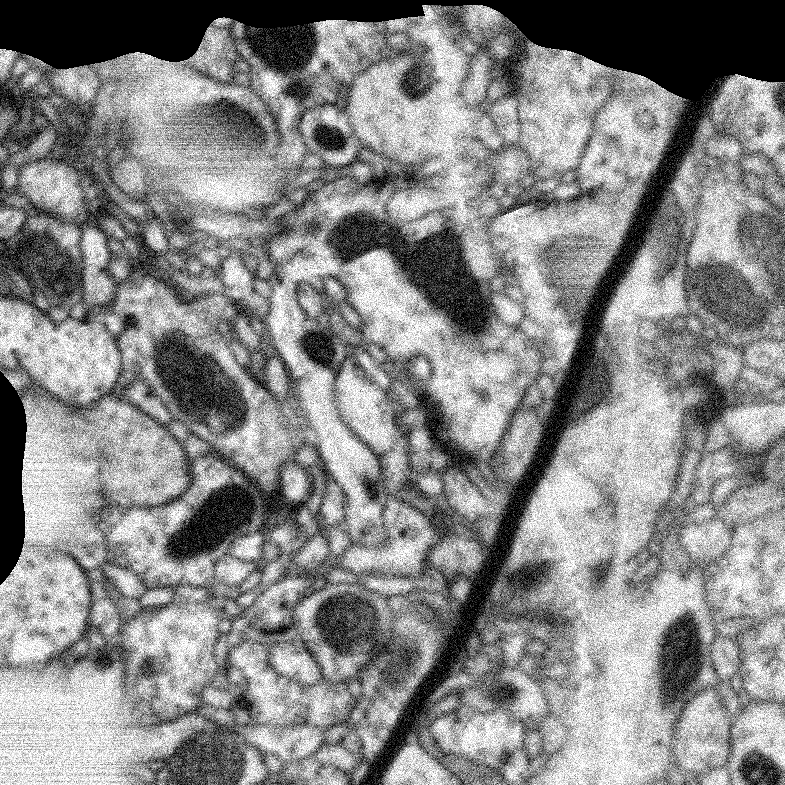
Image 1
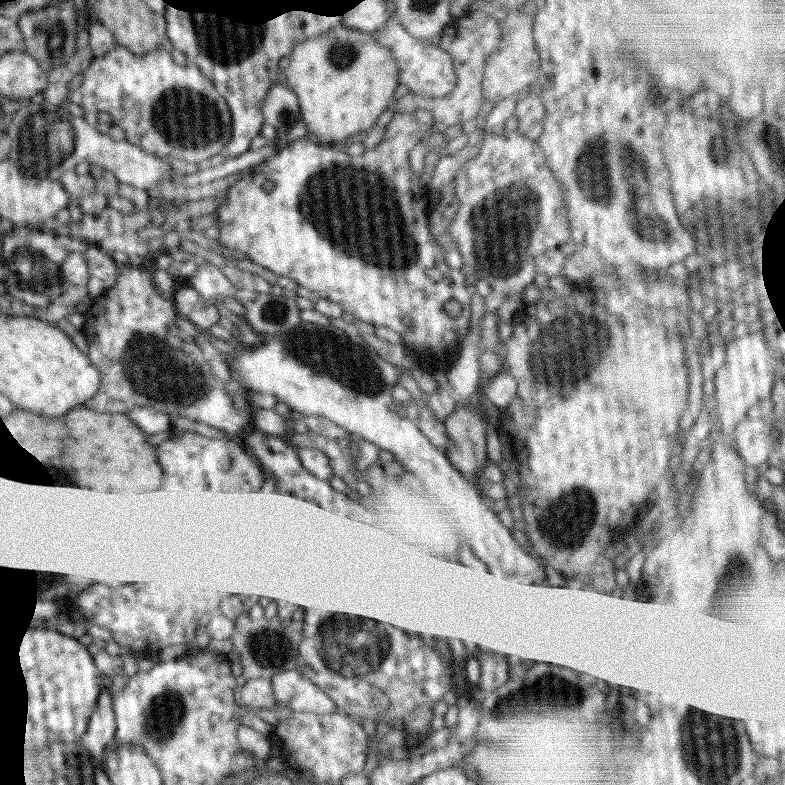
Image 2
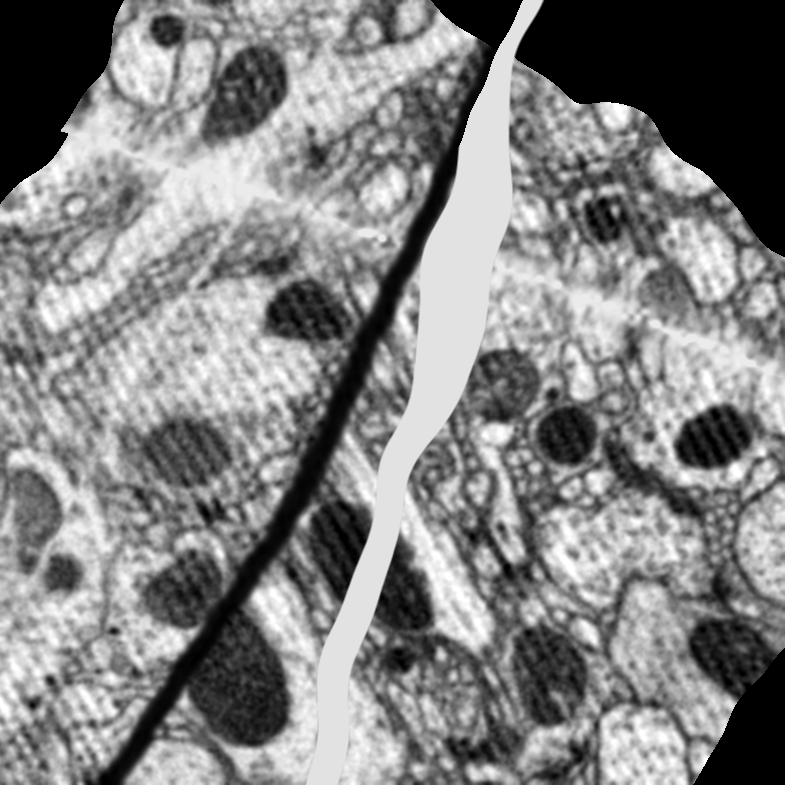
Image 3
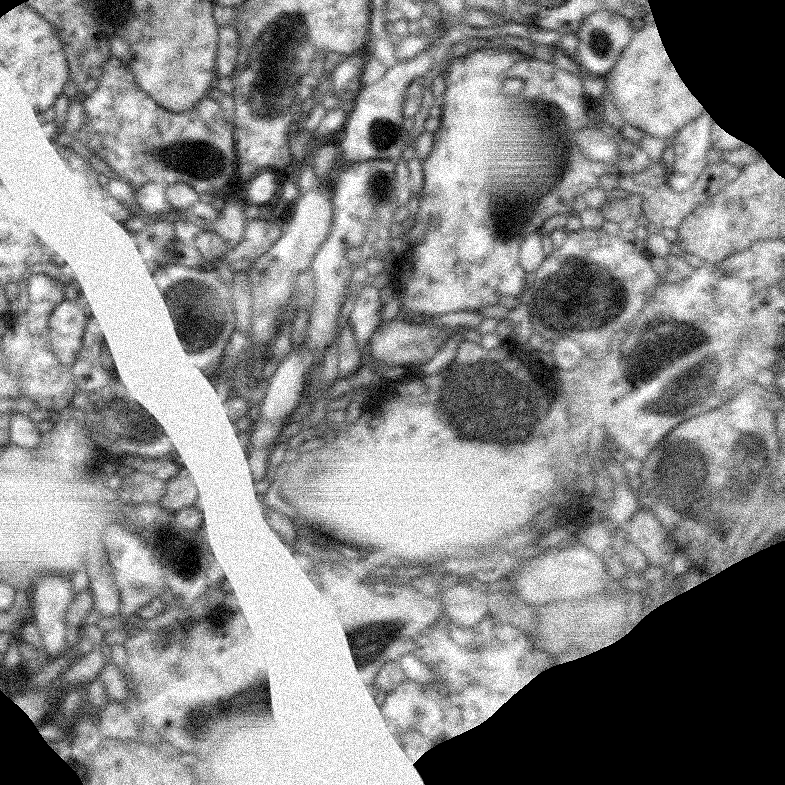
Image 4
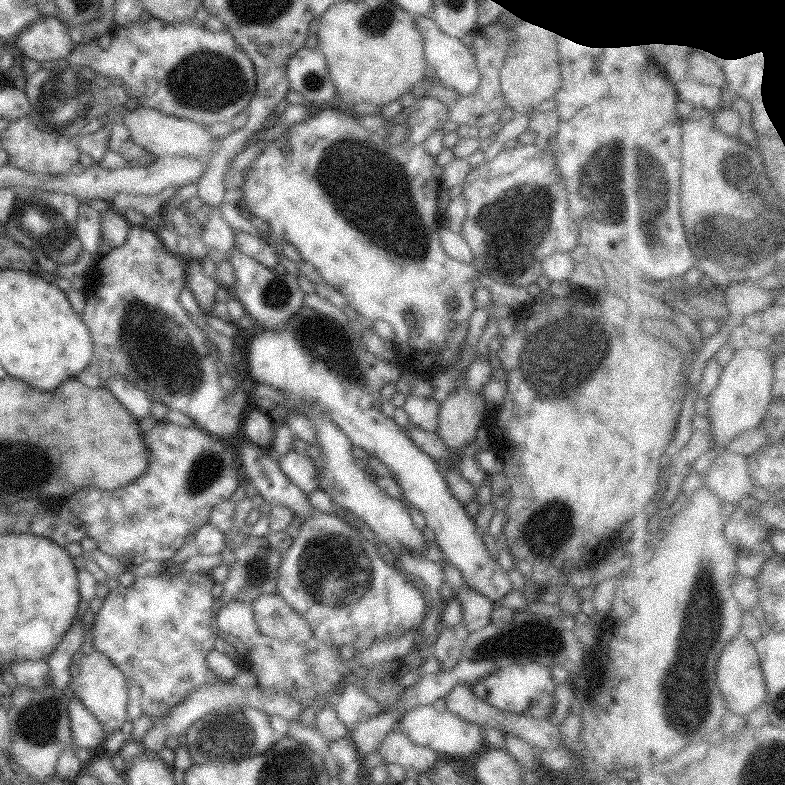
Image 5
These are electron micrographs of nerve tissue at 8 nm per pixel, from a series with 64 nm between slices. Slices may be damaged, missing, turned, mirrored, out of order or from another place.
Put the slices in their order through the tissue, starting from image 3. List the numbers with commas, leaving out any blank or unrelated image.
3, 2, 5, 4, 1

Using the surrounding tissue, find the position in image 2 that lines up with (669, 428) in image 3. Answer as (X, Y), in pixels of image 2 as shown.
(201, 704)

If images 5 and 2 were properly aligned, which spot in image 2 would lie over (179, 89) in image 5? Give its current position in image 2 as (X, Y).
(158, 125)

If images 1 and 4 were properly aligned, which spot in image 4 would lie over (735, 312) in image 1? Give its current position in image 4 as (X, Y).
(673, 485)

